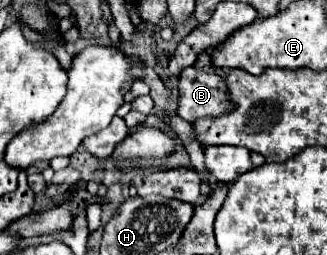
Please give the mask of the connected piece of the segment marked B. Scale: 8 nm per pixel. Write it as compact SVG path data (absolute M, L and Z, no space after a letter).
M185 68L179 74L179 108L177 114L195 122L201 116L219 116L229 110L231 100L225 94L225 84L219 74L197 72L195 68Z

